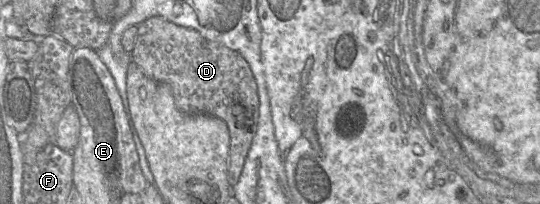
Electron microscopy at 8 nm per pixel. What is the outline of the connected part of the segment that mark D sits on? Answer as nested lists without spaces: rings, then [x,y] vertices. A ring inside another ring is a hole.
[[[159,16],[151,17],[137,26],[137,39],[131,52],[133,62],[153,80],[168,84],[176,106],[184,113],[207,114],[226,123],[230,135],[228,178],[232,188],[240,179],[259,121],[257,83],[248,63],[236,51],[204,38],[194,29],[178,26]]]

